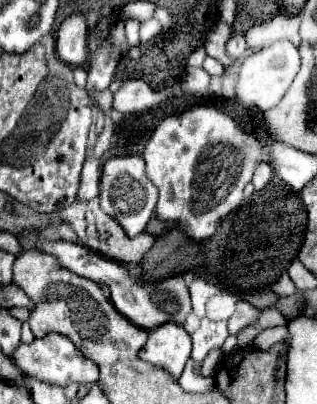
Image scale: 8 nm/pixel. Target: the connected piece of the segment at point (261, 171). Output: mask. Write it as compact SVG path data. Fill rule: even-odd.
M260 163L260 165L256 165L256 169L254 169L254 177L252 177L252 185L254 185L254 189L256 191L260 191L269 184L272 180L273 172L270 165L266 165L266 163Z

